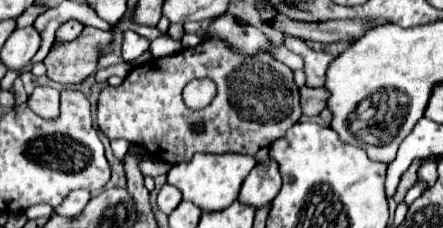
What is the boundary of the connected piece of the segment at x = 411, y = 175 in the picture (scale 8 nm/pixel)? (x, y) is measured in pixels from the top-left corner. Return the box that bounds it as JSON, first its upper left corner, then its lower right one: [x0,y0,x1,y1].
[395,159,421,203]

